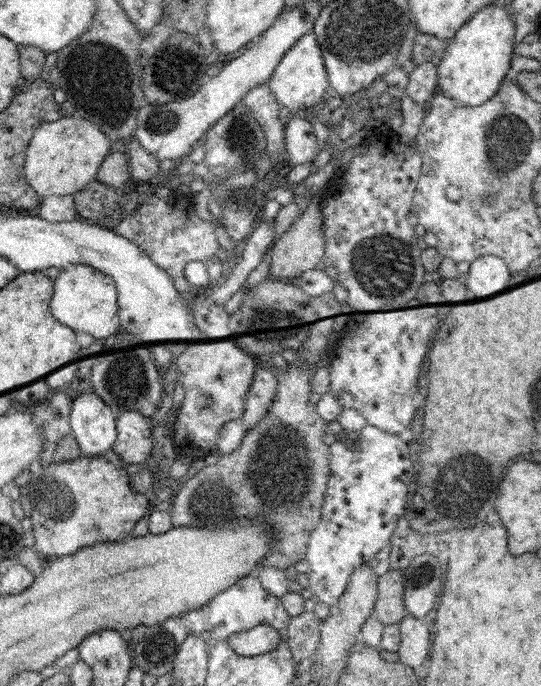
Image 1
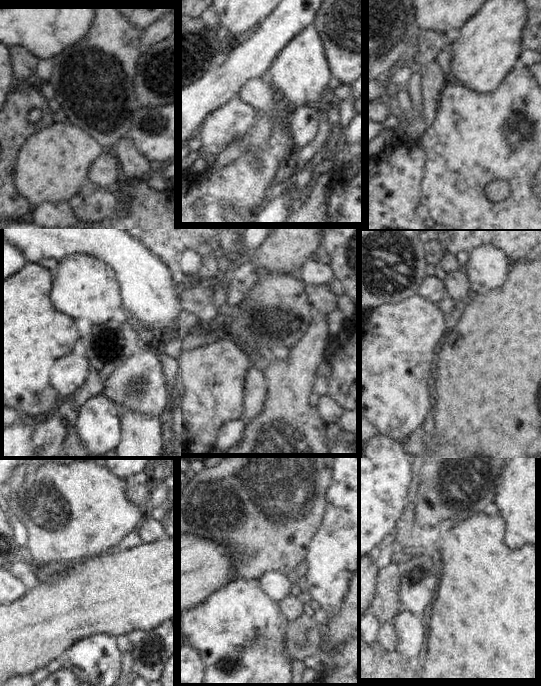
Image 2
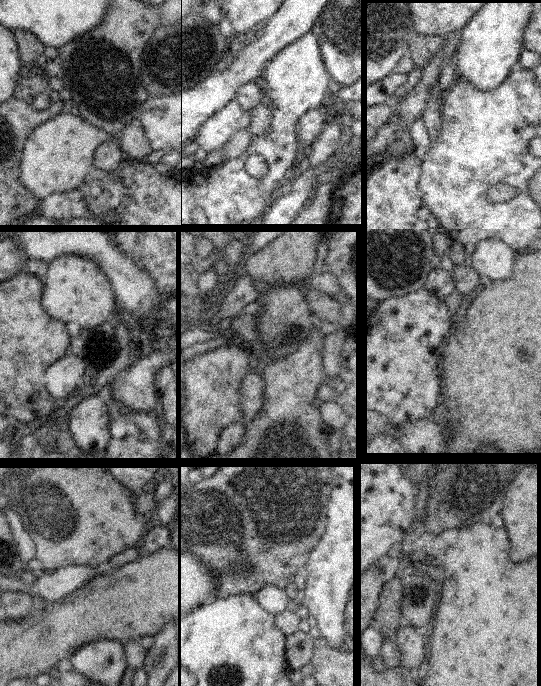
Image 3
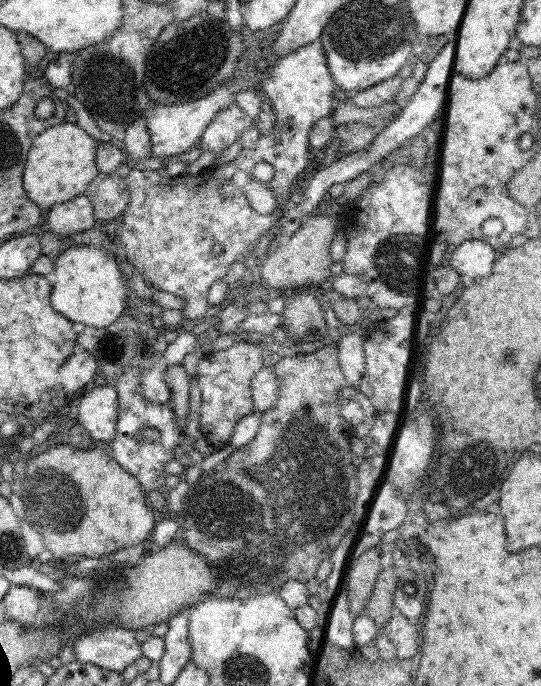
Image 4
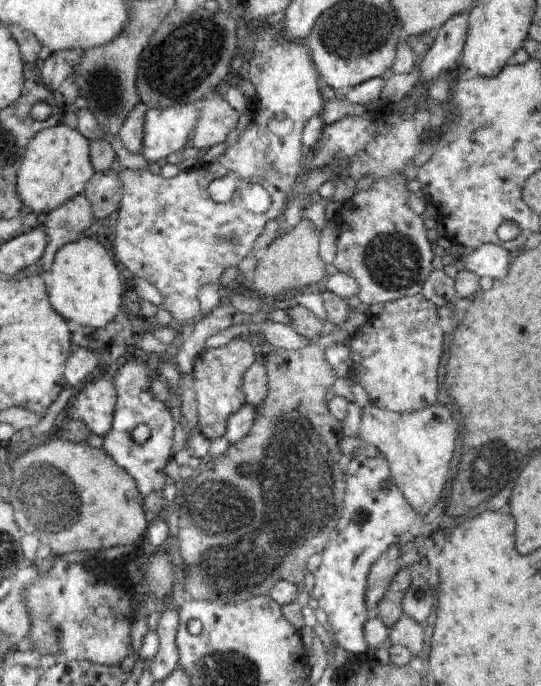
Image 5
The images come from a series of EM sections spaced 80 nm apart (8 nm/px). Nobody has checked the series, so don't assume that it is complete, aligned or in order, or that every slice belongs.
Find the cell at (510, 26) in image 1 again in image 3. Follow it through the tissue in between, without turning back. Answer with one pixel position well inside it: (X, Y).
(491, 43)

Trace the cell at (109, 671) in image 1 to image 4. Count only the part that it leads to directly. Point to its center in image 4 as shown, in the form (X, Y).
(113, 648)

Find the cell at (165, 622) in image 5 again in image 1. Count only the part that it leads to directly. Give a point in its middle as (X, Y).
(156, 654)

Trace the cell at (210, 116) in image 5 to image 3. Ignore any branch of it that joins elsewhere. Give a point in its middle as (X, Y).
(217, 130)

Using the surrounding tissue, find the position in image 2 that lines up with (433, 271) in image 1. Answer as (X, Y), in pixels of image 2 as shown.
(432, 264)

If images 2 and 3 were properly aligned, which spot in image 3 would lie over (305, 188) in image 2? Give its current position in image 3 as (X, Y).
(305, 190)

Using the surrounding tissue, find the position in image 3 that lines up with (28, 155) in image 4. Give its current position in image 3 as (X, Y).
(25, 150)

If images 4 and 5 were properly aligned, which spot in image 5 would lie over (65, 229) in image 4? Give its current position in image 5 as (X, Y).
(61, 228)

